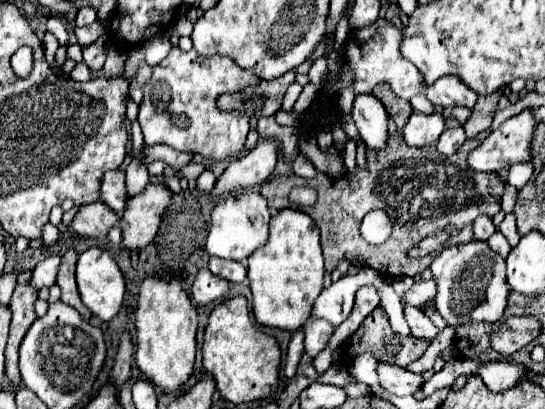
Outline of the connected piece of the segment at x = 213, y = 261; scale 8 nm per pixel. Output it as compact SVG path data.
M210 257L210 271L232 283L242 283L246 279L246 267L238 261L220 261L220 257Z

